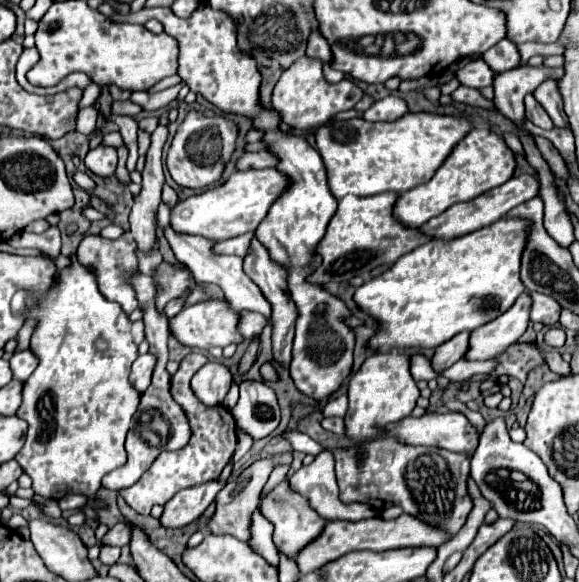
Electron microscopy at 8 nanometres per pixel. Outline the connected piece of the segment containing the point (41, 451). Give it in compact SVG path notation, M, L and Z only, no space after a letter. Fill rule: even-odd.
M76 256L70 258L72 266L62 270L60 284L52 286L48 298L28 312L28 318L36 318L38 326L32 334L30 348L40 358L38 368L24 382L22 406L18 416L28 422L26 442L16 454L22 470L32 478L32 490L40 496L52 498L56 494L84 494L92 498L102 486L100 480L124 466L126 450L124 440L132 426L132 416L140 404L140 392L130 384L130 366L138 358L138 346L132 340L132 322L116 306L108 302L96 286L96 278L90 270L84 270L76 262Z

